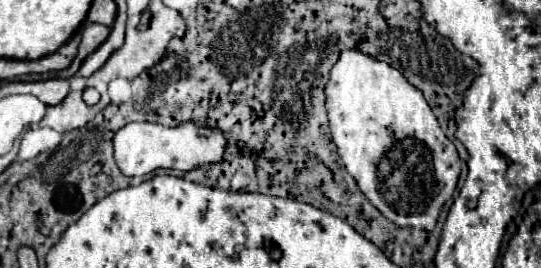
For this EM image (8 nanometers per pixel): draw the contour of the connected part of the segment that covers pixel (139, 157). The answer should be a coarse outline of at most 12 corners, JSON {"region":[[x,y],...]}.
{"region":[[131,122],[115,134],[125,176],[221,162],[223,132]]}

